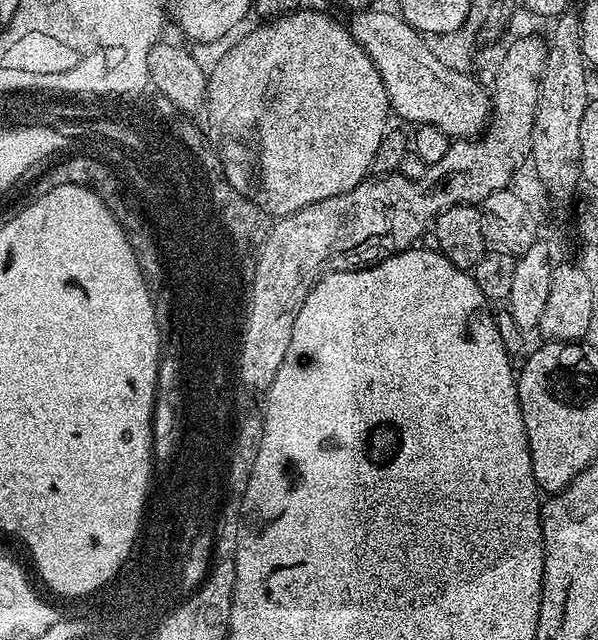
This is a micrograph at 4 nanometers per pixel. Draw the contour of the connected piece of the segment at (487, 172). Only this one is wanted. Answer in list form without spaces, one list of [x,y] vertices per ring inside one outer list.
[[[534,35],[520,37],[505,51],[494,72],[498,77],[496,109],[489,114],[489,122],[479,138],[453,140],[444,158],[427,166],[428,185],[444,185],[444,206],[479,205],[494,191],[507,188],[514,173],[532,154],[532,111],[536,101],[536,83],[545,70],[547,44]]]

